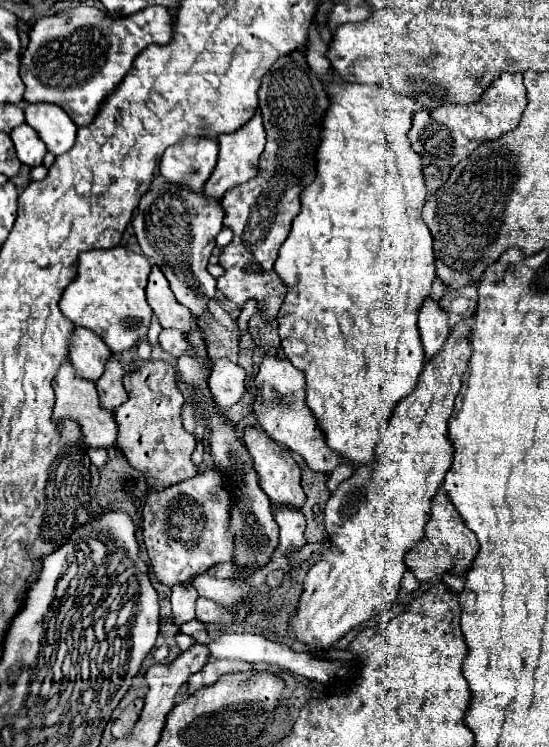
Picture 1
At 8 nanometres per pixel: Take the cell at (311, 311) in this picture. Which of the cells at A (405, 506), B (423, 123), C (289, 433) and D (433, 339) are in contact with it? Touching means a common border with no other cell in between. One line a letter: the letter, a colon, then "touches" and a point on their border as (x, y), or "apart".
A: touches (404, 397)
B: touches (410, 143)
C: touches (311, 409)
D: touches (418, 327)

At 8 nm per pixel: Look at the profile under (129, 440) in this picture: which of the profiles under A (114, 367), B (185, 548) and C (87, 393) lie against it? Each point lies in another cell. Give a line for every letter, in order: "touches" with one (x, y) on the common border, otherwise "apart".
A: touches (125, 391)
B: touches (174, 483)
C: touches (117, 427)

